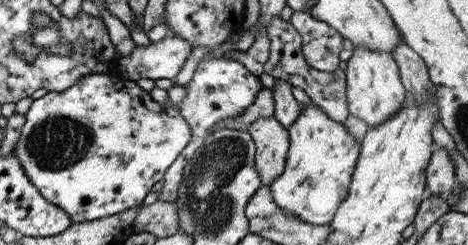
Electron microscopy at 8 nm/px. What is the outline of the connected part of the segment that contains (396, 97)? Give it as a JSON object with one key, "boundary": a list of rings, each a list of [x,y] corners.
{"boundary":[[[355,48],[346,62],[346,96],[349,115],[365,121],[368,129],[393,119],[407,103],[406,89],[402,84],[399,66],[391,52]]]}

